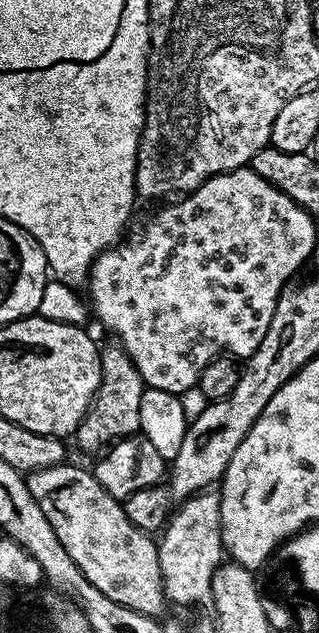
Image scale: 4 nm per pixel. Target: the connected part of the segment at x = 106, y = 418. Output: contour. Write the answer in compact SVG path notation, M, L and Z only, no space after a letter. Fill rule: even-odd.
M113 345L104 347L100 352L100 384L96 396L85 413L80 427L76 430L74 442L84 451L103 452L117 443L119 439L126 439L140 431L140 418L142 417L142 393L145 390L142 377L130 361L123 347Z

